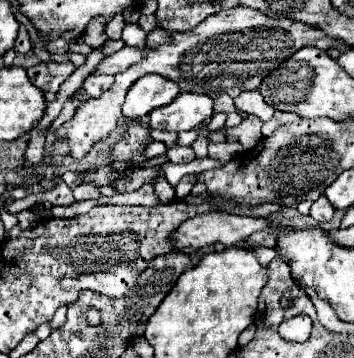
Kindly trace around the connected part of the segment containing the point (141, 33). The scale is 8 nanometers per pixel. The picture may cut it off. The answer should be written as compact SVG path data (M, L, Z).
M125 24L121 40L127 46L133 46L133 48L145 48L145 44L147 44L147 32L139 24Z

